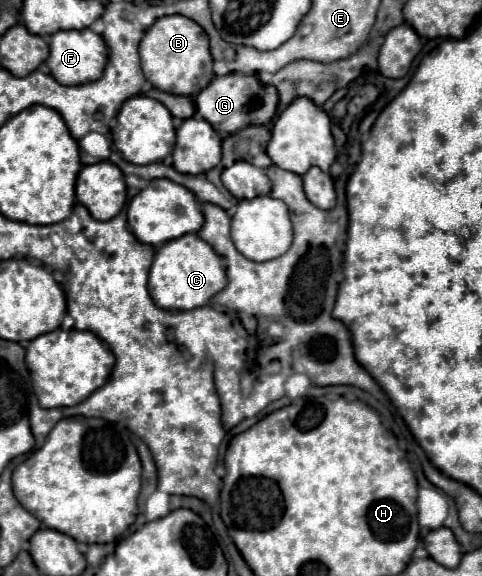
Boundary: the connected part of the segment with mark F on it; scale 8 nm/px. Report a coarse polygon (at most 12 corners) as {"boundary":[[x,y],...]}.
{"boundary":[[58,31],[46,60],[60,84],[86,84],[104,72],[100,34]]}

